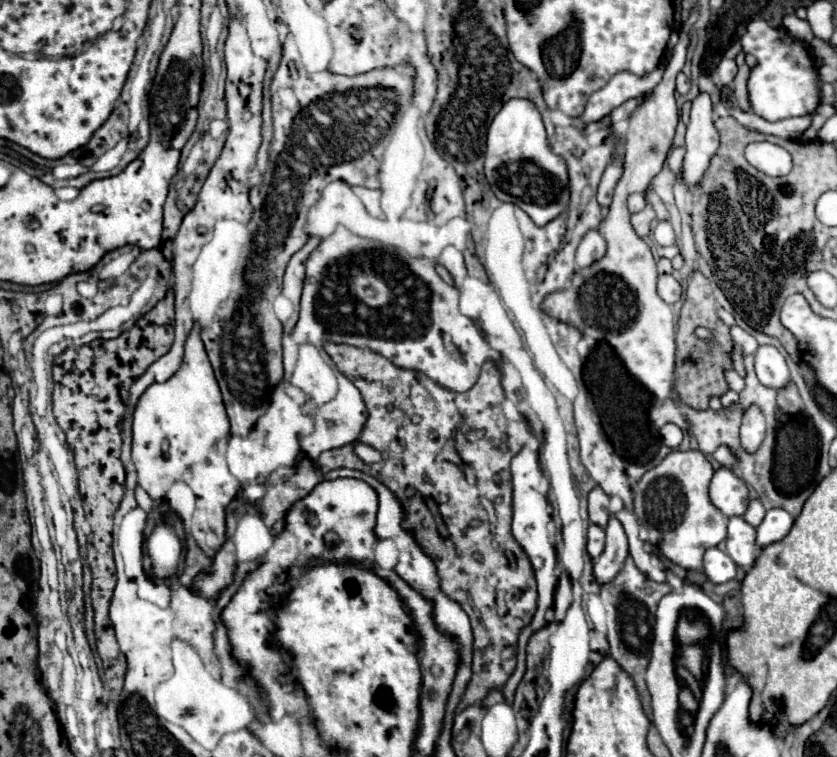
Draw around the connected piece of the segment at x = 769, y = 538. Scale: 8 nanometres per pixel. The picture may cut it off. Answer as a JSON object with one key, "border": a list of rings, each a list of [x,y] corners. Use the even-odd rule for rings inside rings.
{"border":[[[772,508],[766,512],[762,524],[756,528],[756,546],[758,550],[766,548],[772,542],[782,540],[794,524],[794,516],[788,516],[782,508]]]}

